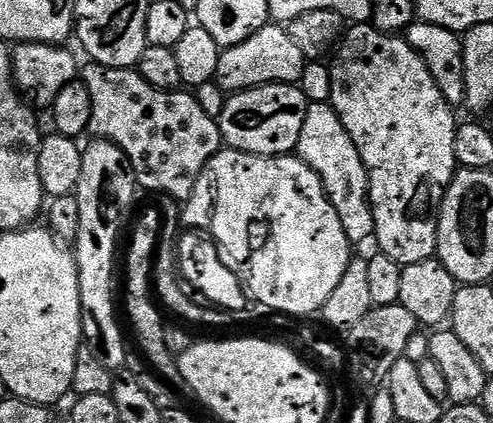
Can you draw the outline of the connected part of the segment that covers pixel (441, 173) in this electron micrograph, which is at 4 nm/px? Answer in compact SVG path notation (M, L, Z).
M355 23L350 28L342 34L341 40L333 53L335 62L330 62L329 65L331 70L331 99L329 104L337 111L341 123L345 123L345 131L349 131L349 139L353 139L353 147L357 147L357 151L365 163L365 171L369 179L373 223L375 224L374 244L379 244L376 245L378 252L389 255L389 259L393 259L401 266L430 261L436 256L439 244L439 207L443 204L443 197L457 172L455 159L457 120L455 121L454 115L451 114L454 113L453 106L445 99L445 95L441 95L441 87L437 87L433 75L429 75L429 67L425 67L419 52L402 36L382 33L381 30L375 29L375 26L371 23Z

